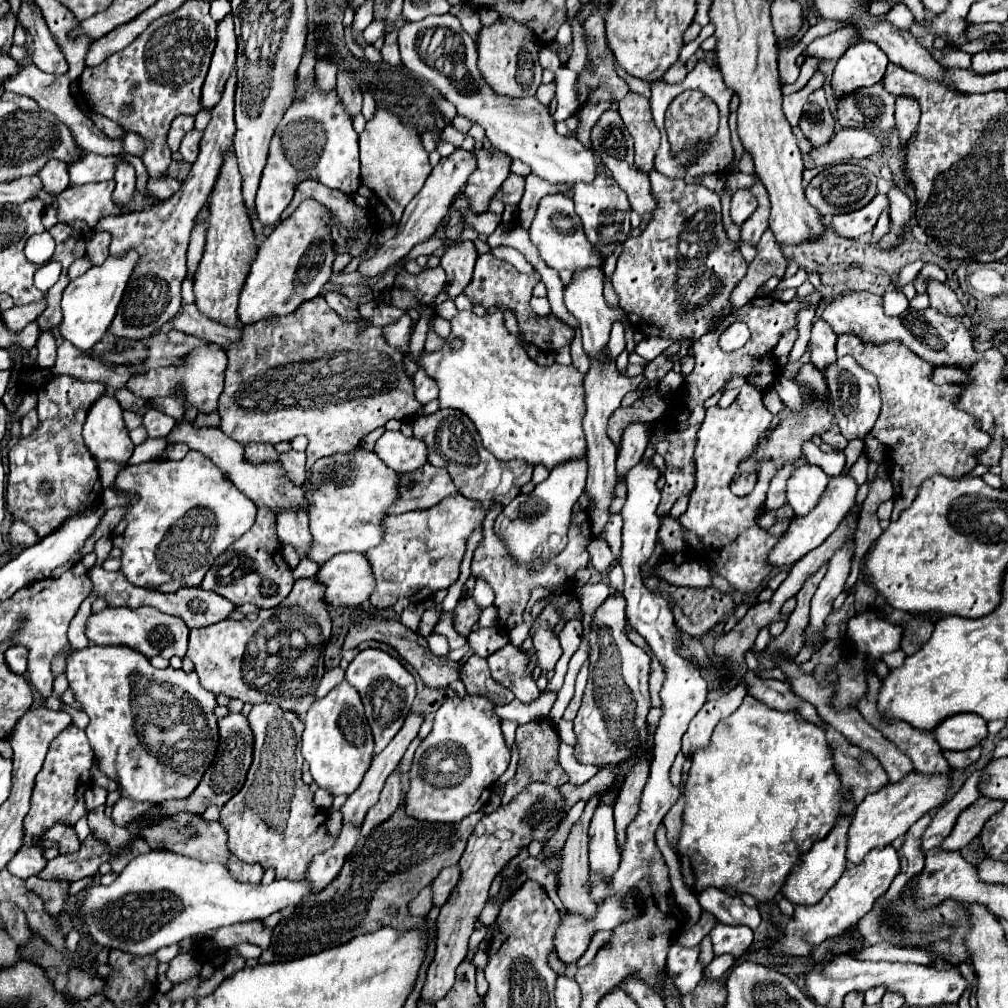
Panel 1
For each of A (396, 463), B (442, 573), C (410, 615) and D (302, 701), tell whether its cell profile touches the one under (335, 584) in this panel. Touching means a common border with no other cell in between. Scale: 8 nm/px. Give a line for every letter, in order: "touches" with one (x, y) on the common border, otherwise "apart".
A: apart
B: touches (372, 574)
C: apart
D: touches (323, 592)

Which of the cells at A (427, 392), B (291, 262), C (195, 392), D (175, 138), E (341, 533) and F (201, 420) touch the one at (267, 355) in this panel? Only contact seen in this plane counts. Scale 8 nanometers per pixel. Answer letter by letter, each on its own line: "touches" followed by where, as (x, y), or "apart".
A: touches (414, 393)
B: touches (281, 316)
C: touches (223, 377)
D: apart
E: touches (332, 454)
F: touches (220, 417)

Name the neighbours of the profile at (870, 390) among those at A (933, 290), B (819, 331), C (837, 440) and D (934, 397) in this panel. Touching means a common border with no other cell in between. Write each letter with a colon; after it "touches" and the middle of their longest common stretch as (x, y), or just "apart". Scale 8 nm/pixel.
A: apart
B: touches (829, 364)
C: touches (840, 431)
D: touches (873, 377)

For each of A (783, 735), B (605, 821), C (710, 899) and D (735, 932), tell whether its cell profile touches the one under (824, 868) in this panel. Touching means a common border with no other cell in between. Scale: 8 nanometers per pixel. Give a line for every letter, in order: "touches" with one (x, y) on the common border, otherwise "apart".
A: touches (811, 846)
B: apart
C: apart
D: apart

